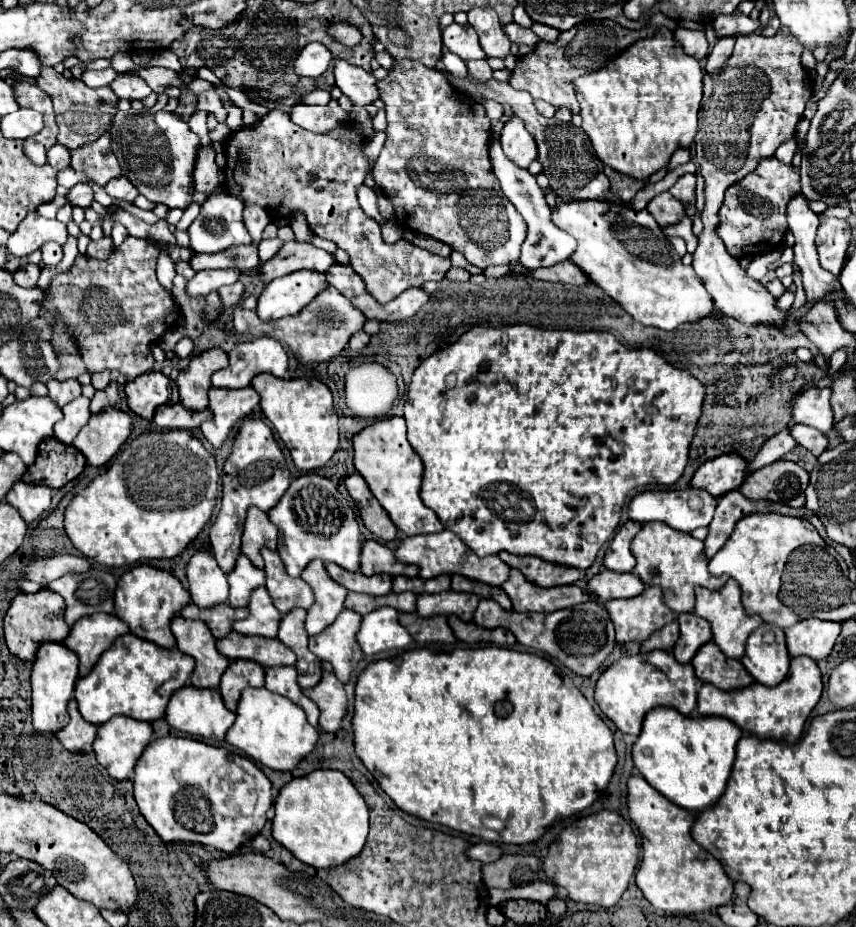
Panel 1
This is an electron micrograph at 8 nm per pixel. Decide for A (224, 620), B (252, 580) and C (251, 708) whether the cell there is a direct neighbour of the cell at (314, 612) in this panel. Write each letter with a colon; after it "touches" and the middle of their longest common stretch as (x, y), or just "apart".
A: apart
B: apart
C: apart

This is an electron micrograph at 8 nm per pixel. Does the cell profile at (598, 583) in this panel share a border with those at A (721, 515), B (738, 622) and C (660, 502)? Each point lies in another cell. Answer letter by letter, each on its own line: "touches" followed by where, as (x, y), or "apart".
A: apart
B: apart
C: apart

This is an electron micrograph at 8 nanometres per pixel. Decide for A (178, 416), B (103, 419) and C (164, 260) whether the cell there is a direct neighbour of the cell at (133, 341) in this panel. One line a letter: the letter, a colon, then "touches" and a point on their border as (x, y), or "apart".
A: apart
B: apart
C: touches (155, 270)

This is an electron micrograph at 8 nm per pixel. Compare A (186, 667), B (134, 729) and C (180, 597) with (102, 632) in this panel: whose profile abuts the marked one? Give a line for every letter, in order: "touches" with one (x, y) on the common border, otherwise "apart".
A: touches (102, 653)
B: apart
C: touches (121, 621)

